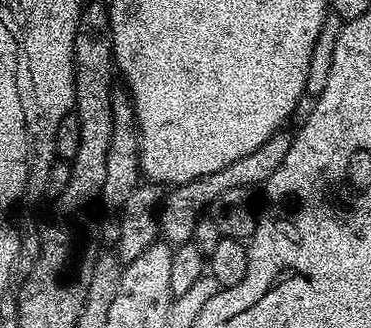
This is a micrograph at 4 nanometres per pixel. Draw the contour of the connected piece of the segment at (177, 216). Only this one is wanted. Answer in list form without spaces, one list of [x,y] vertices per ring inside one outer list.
[[[283,129],[277,131],[260,149],[253,153],[248,153],[248,157],[240,157],[240,161],[232,161],[232,165],[224,165],[224,169],[216,169],[216,173],[208,173],[199,179],[193,179],[187,183],[177,184],[170,196],[163,198],[160,203],[160,210],[156,216],[158,229],[161,238],[171,245],[179,243],[189,243],[193,240],[193,231],[196,229],[197,221],[203,218],[204,212],[220,197],[220,193],[228,193],[228,189],[240,189],[248,187],[257,188],[259,185],[265,185],[280,169],[280,161],[288,154],[292,135],[289,130]]]

